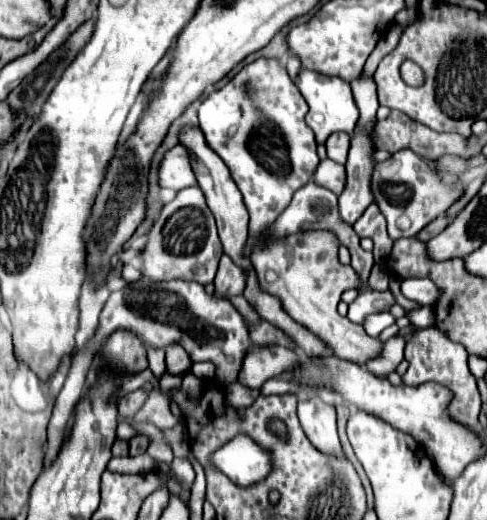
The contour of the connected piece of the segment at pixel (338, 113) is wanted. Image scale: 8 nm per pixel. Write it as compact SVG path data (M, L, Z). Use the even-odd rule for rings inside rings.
M303 69L299 73L297 87L309 105L309 113L307 113L305 121L313 129L317 143L325 143L331 133L337 133L337 131L351 133L355 129L357 119L359 119L359 111L357 111L357 105L353 101L351 87L347 81L343 81L339 77L327 77L327 75L319 75L315 71Z

